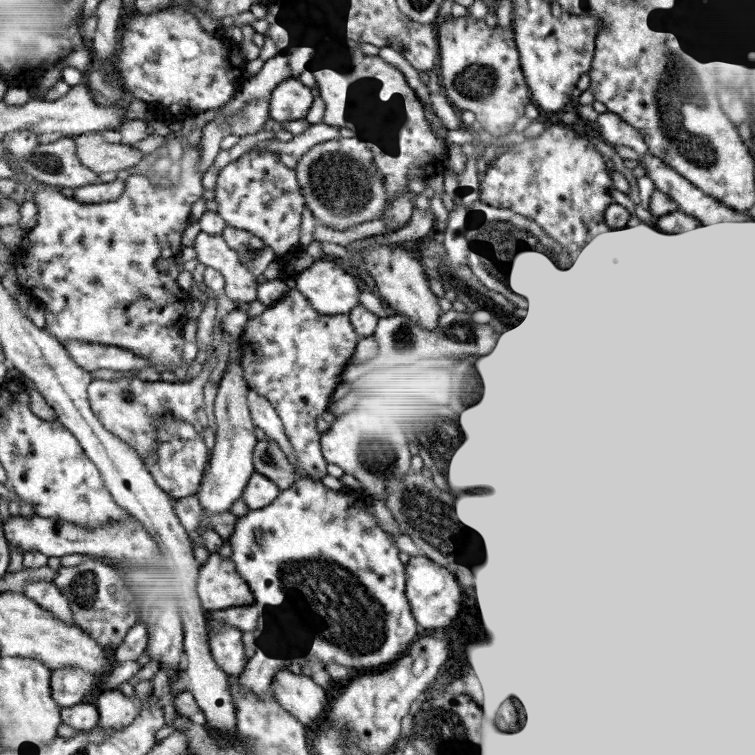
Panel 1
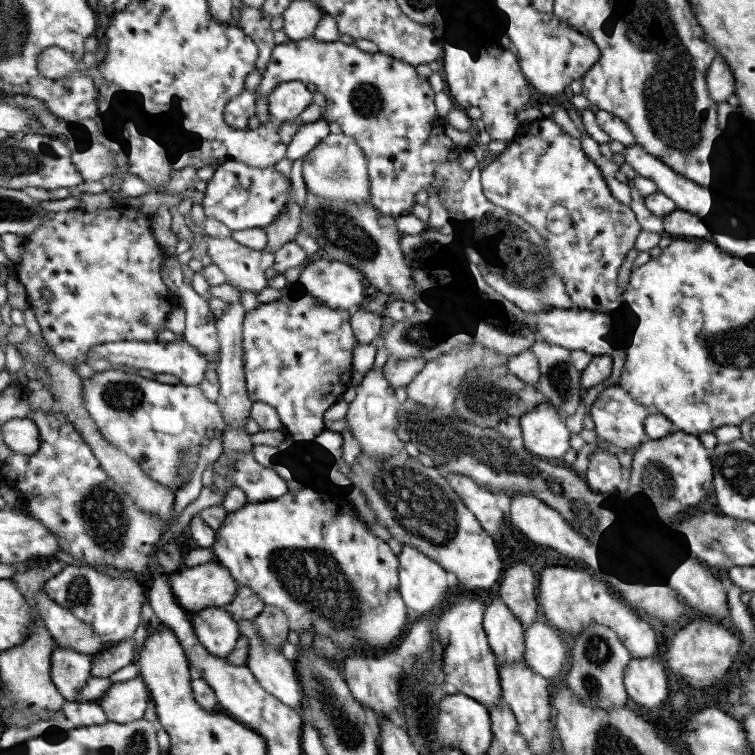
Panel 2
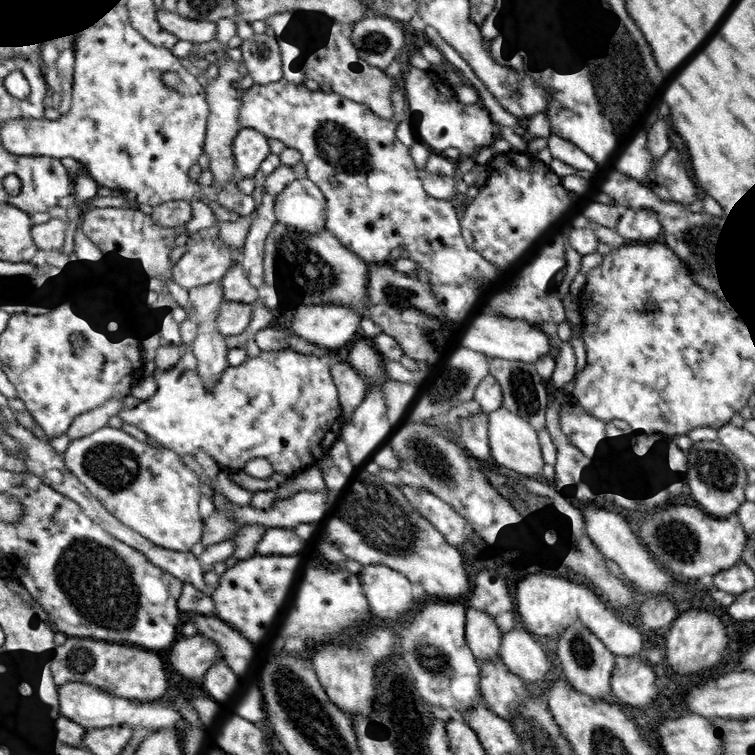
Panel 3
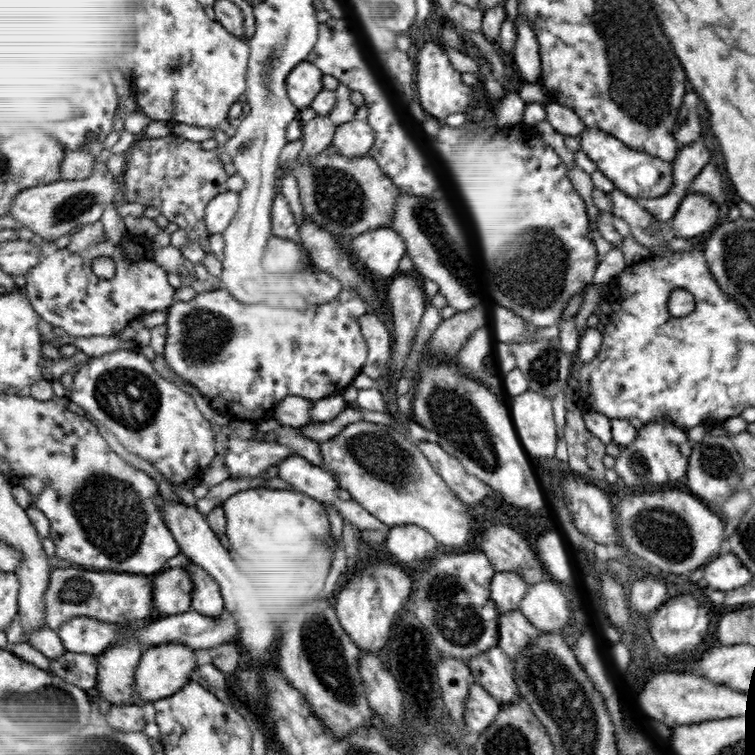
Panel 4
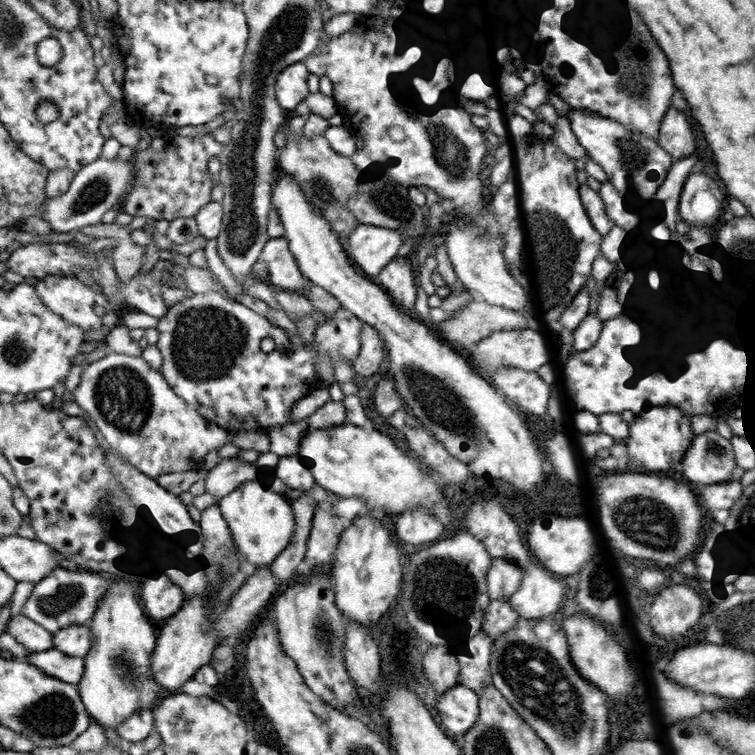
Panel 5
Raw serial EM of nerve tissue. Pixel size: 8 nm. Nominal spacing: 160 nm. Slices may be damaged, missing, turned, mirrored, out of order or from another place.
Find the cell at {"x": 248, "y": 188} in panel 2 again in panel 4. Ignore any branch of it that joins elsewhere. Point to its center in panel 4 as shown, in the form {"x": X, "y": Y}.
{"x": 218, "y": 214}

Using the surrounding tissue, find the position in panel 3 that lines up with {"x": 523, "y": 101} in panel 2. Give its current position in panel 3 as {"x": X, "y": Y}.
{"x": 495, "y": 142}

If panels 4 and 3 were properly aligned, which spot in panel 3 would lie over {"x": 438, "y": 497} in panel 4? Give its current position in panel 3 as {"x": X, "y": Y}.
{"x": 404, "y": 528}

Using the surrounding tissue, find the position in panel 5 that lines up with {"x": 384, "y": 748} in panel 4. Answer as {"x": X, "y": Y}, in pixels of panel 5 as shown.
{"x": 381, "y": 751}

